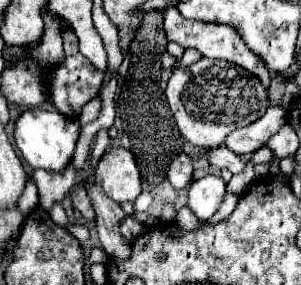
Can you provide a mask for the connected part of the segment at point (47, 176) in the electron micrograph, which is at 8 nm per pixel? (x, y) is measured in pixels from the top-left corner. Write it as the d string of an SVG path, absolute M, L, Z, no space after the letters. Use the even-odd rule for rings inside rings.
M67 168L63 174L51 174L45 170L35 170L33 172L33 180L37 184L39 190L39 206L43 210L49 212L49 208L57 202L61 202L65 198L65 194L77 184L77 182L85 182L90 175L90 171L75 170L75 168Z

